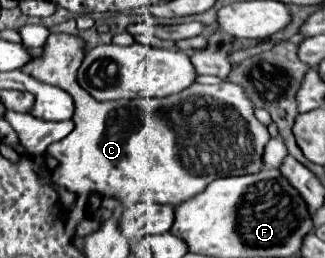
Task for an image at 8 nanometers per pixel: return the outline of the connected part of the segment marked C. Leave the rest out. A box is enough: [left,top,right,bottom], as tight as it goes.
[22,34,270,206]

